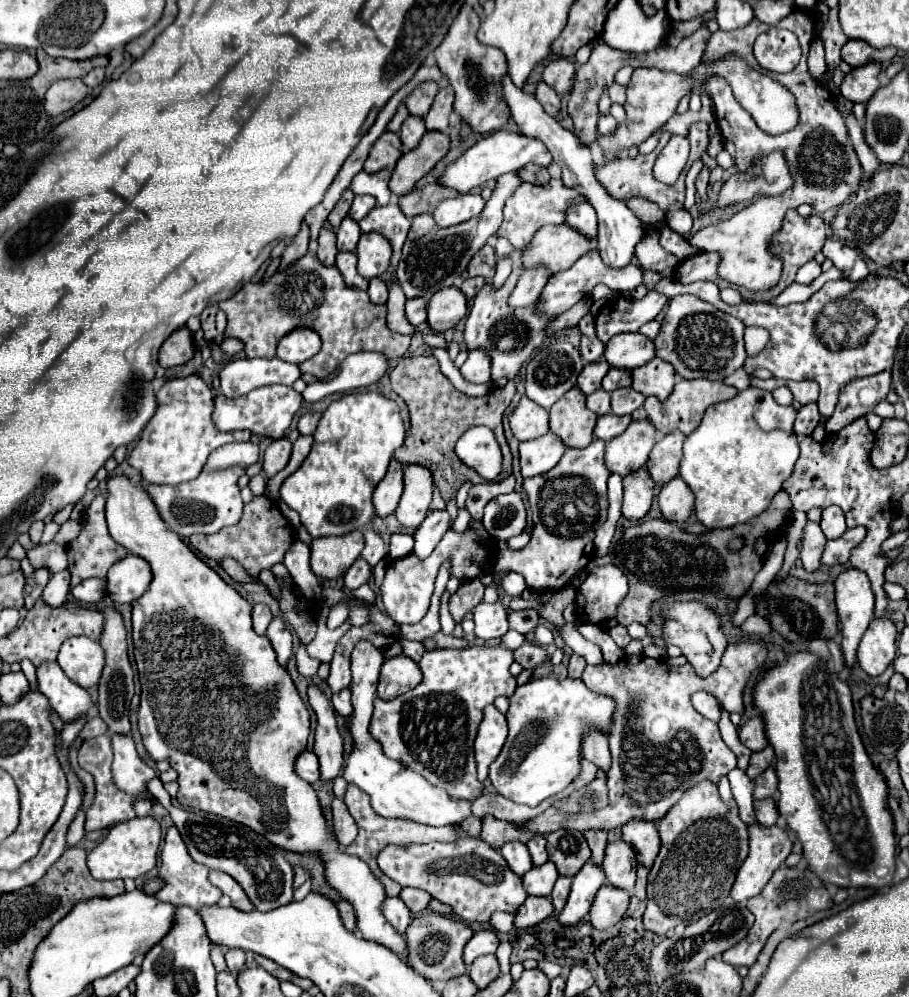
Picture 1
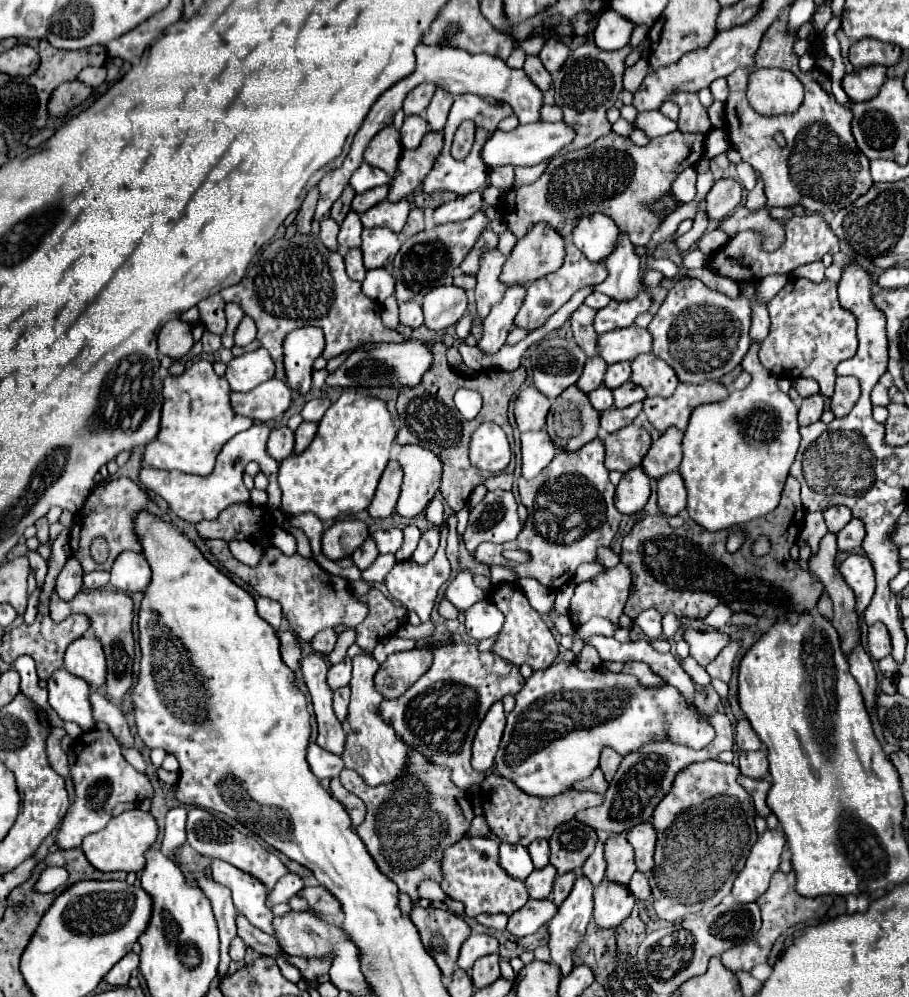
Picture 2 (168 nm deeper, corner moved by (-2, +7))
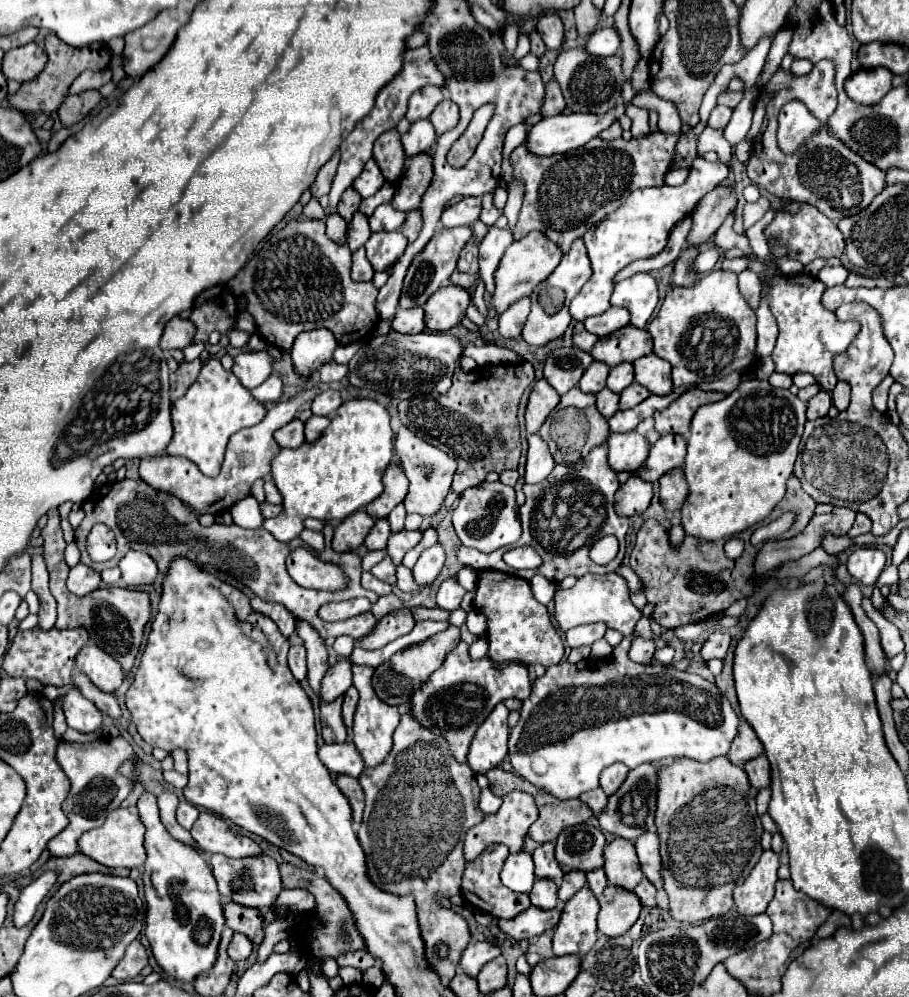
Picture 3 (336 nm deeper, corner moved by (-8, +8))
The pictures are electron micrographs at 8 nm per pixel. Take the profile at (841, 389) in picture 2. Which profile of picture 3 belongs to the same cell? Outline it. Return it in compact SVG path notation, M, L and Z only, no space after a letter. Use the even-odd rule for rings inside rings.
M838 381L832 389L832 403L838 407L838 411L846 411L850 403L850 385L846 381Z

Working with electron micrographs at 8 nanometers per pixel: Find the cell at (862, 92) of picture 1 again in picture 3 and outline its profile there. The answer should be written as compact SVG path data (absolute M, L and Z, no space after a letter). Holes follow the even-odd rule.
M884 67L860 69L846 79L846 93L862 105L876 105L892 89L892 73Z

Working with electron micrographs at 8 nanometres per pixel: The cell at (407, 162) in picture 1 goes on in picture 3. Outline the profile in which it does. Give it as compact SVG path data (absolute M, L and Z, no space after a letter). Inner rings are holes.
M414 155L406 159L404 175L398 183L392 207L398 211L412 211L420 207L420 199L432 181L432 159L428 155Z

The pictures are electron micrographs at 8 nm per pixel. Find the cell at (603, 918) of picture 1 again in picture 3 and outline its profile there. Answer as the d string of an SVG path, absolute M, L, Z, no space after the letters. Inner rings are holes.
M608 887L600 897L600 913L598 913L598 929L606 937L624 935L640 917L640 899L626 889Z

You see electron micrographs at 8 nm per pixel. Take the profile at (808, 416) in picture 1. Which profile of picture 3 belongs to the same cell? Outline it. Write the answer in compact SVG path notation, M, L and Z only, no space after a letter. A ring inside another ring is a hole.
M820 389L820 391L808 401L808 419L826 417L830 405L832 405L832 401L830 401L830 393L824 391L824 389Z

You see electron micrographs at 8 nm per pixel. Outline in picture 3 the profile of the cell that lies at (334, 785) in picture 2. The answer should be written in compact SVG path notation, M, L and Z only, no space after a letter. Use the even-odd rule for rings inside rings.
M338 775L336 785L348 797L348 801L352 805L352 821L354 821L354 827L358 827L362 821L362 811L364 811L364 791L362 791L358 779L348 777L348 775Z

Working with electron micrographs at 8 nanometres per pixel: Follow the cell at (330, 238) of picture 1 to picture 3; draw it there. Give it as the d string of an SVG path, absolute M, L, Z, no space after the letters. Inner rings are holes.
M338 213L326 217L326 235L338 245L346 243L346 221Z

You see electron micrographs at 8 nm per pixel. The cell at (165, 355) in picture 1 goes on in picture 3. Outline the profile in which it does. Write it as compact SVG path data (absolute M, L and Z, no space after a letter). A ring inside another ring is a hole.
M174 317L164 327L164 335L160 339L160 347L162 349L184 349L184 347L188 347L192 343L194 333L196 333L196 327L192 325L192 321Z

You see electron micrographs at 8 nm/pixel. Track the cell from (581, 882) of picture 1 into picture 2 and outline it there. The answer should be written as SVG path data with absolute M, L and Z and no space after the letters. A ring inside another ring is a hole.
M578 876L572 892L558 908L556 916L550 920L550 952L552 952L552 964L560 968L562 978L570 974L572 970L572 952L584 938L586 926L592 918L592 892L594 886L588 882L588 878Z

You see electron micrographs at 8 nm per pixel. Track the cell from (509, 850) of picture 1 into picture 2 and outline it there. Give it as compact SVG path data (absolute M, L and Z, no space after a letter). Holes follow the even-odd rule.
M500 844L500 862L502 868L518 880L526 880L534 872L534 864L530 862L530 852L518 844Z

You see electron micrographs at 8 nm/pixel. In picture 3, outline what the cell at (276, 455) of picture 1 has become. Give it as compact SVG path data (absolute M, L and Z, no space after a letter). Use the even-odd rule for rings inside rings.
M294 419L290 421L288 425L280 427L276 433L274 433L274 439L278 441L280 447L300 447L304 443L304 423L300 419Z

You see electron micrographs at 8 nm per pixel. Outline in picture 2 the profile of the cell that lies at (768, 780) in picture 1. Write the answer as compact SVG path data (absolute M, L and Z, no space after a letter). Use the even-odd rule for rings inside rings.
M740 776L738 778L740 786L746 788L746 792L752 796L754 800L754 806L756 806L756 812L762 814L762 816L768 816L770 814L770 808L766 804L766 794L770 790L770 780L766 778L760 778L760 780L754 780L754 778L748 778L748 776Z

